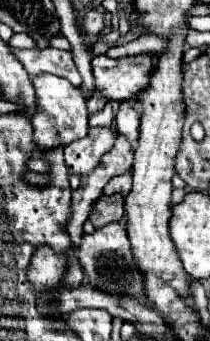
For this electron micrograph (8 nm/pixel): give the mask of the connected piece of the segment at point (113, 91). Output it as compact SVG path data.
M157 52L115 60L109 56L95 56L91 64L97 90L111 100L127 100L137 96L137 92L149 84L149 68L153 68L153 56L157 56Z

